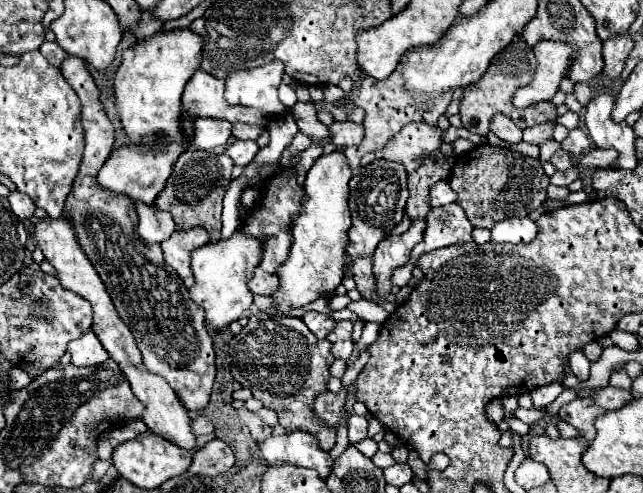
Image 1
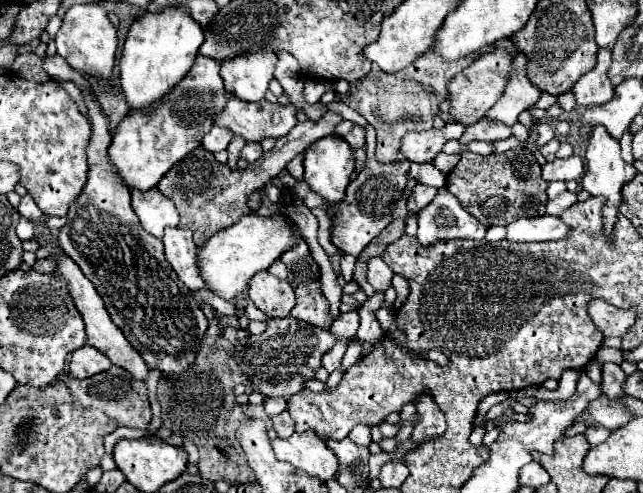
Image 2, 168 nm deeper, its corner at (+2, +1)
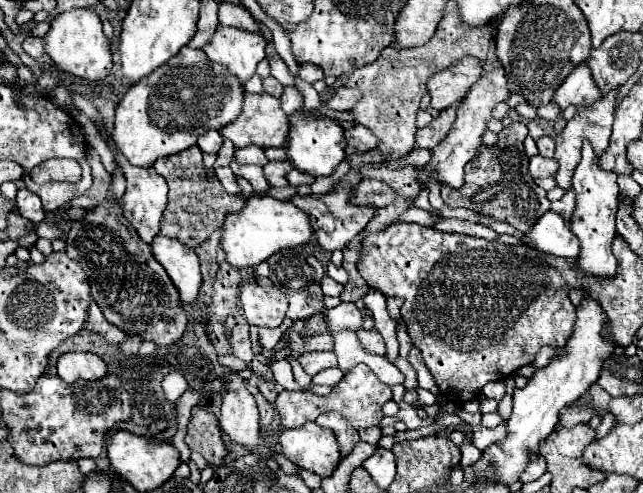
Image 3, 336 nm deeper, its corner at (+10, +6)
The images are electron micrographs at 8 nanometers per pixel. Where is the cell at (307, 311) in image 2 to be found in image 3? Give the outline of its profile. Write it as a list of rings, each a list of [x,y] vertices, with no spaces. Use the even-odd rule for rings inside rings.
[[[282,249],[268,259],[268,265],[270,265],[270,281],[286,293],[286,299],[290,303],[290,307],[288,307],[290,319],[294,319],[294,321],[308,319],[314,313],[324,311],[324,295],[322,295],[322,287],[320,287],[324,269],[314,255],[308,255],[302,249],[288,249],[288,251]]]

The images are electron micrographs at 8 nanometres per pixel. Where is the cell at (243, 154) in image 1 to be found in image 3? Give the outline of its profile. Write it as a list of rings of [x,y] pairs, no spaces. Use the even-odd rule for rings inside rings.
[[[248,145],[246,149],[236,149],[234,157],[238,163],[254,163],[254,165],[262,165],[262,167],[268,163],[268,157],[264,155],[264,151],[258,149],[256,145]]]

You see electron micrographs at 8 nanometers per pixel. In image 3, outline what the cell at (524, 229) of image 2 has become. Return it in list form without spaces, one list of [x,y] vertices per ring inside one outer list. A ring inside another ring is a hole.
[[[548,211],[534,225],[534,229],[526,233],[526,239],[530,239],[540,251],[552,253],[556,257],[566,257],[566,259],[580,257],[580,241],[574,237],[570,225],[554,211]]]

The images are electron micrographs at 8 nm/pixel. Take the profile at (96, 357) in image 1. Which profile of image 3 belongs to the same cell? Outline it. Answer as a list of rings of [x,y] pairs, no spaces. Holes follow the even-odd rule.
[[[66,353],[58,359],[58,375],[66,383],[74,383],[78,379],[98,381],[106,377],[106,373],[106,363],[102,363],[94,353]]]

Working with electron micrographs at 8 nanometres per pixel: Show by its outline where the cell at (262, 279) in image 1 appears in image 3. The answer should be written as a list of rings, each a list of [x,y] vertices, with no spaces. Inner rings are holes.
[[[250,279],[242,285],[240,303],[248,325],[276,329],[282,325],[288,301],[284,293],[270,283],[270,279]]]

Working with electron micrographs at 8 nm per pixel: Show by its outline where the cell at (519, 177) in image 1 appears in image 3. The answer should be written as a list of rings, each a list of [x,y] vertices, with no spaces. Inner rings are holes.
[[[522,121],[510,123],[498,133],[498,141],[492,147],[482,145],[478,155],[464,167],[464,185],[456,191],[442,189],[442,199],[450,207],[466,207],[476,213],[486,213],[498,221],[512,225],[514,229],[528,233],[532,225],[550,209],[546,191],[540,189],[528,171],[528,155],[524,153],[524,139],[528,129]]]

